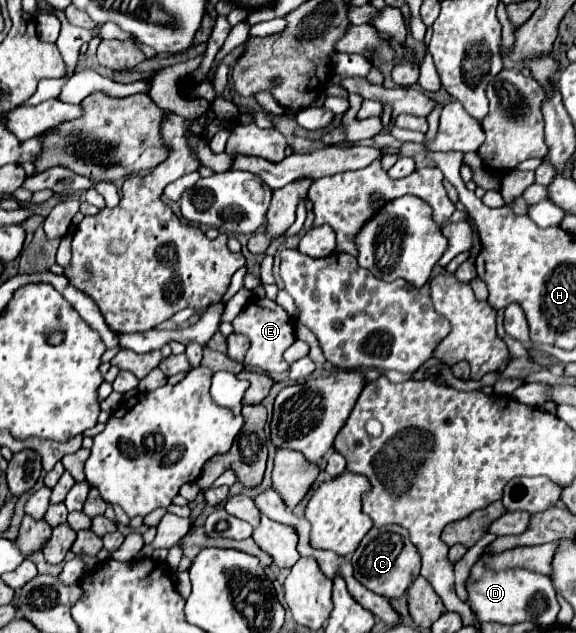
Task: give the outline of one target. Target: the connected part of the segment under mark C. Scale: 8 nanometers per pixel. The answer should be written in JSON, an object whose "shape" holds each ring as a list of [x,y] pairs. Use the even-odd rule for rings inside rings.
{"shape":[[[399,524],[387,526],[373,526],[361,540],[359,548],[351,556],[351,564],[355,570],[355,578],[369,590],[385,596],[385,598],[399,598],[407,592],[413,580],[419,576],[421,570],[421,554],[417,546],[411,542],[409,532]]]}

